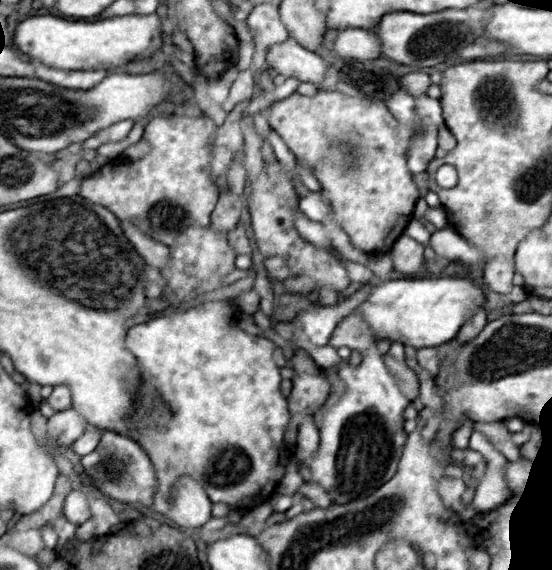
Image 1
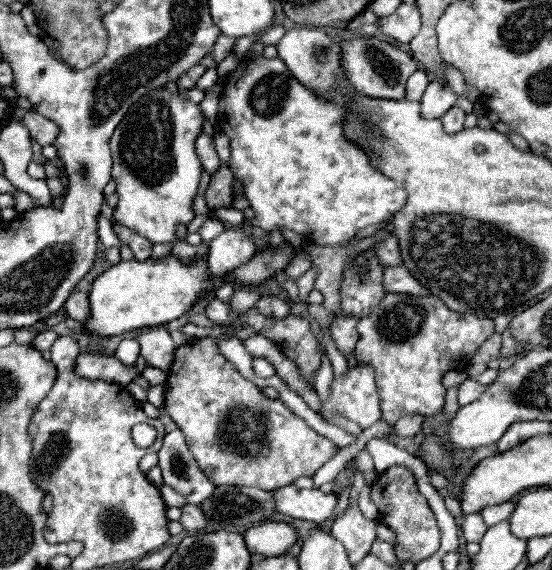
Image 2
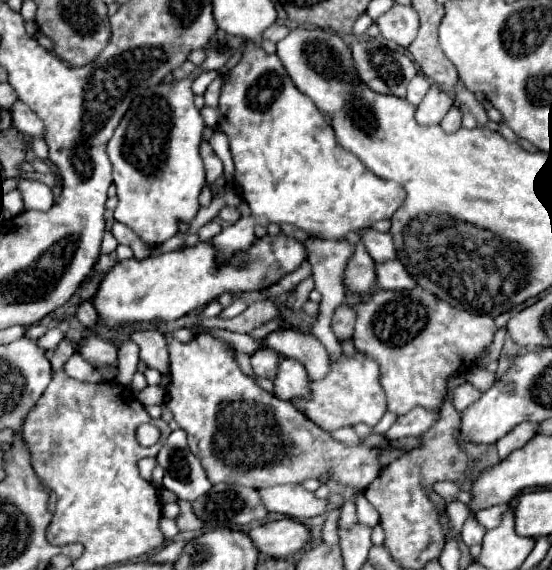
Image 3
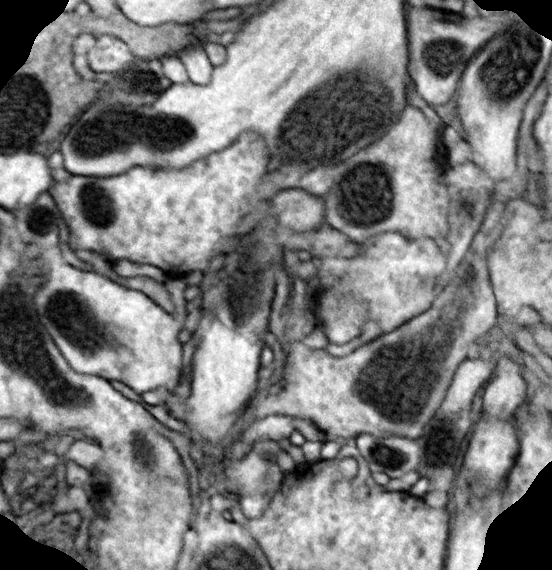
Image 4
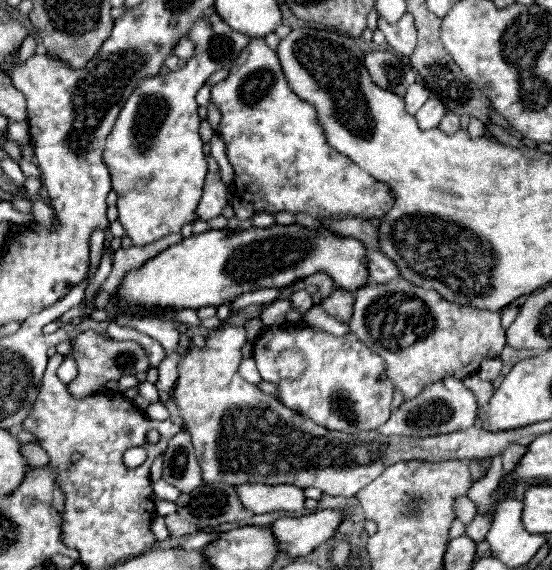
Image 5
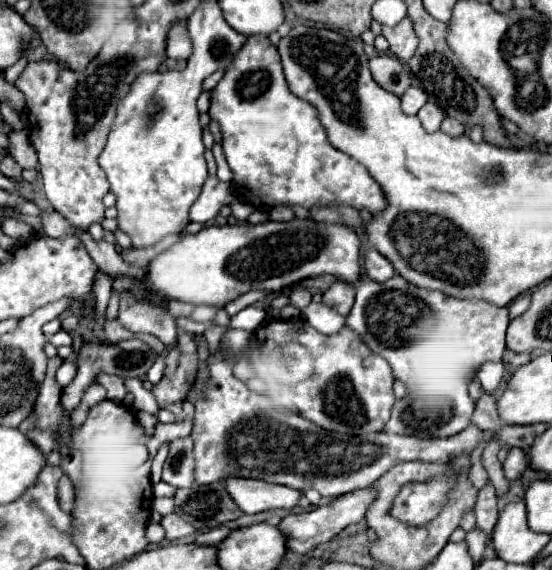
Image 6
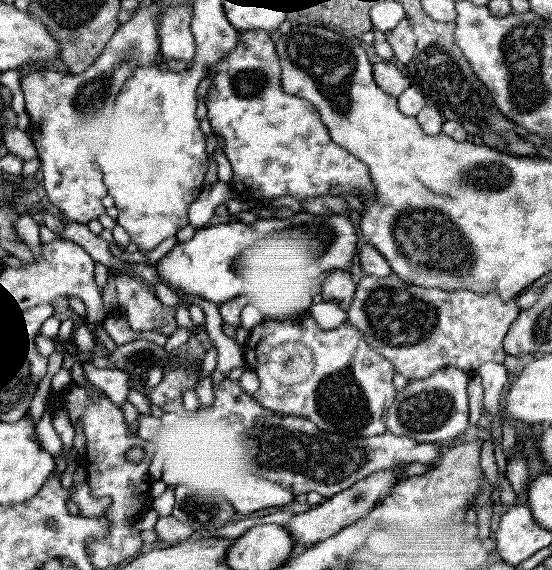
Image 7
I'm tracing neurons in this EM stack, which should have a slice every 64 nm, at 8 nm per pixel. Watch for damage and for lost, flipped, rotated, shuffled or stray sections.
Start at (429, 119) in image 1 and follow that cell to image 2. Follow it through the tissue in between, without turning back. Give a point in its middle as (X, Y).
(171, 499)

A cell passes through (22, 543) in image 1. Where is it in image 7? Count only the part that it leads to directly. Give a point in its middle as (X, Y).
(440, 8)

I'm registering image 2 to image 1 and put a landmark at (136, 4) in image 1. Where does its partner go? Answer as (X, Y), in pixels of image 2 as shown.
(486, 518)

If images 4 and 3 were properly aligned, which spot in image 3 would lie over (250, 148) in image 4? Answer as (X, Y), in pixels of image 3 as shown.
(384, 196)

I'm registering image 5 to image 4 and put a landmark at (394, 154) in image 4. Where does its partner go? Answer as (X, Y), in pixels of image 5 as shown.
(448, 326)

